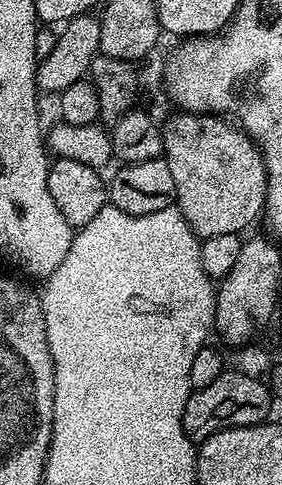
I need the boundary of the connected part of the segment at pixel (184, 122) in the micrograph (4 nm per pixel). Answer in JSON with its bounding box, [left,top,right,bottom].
[161,111,266,240]

